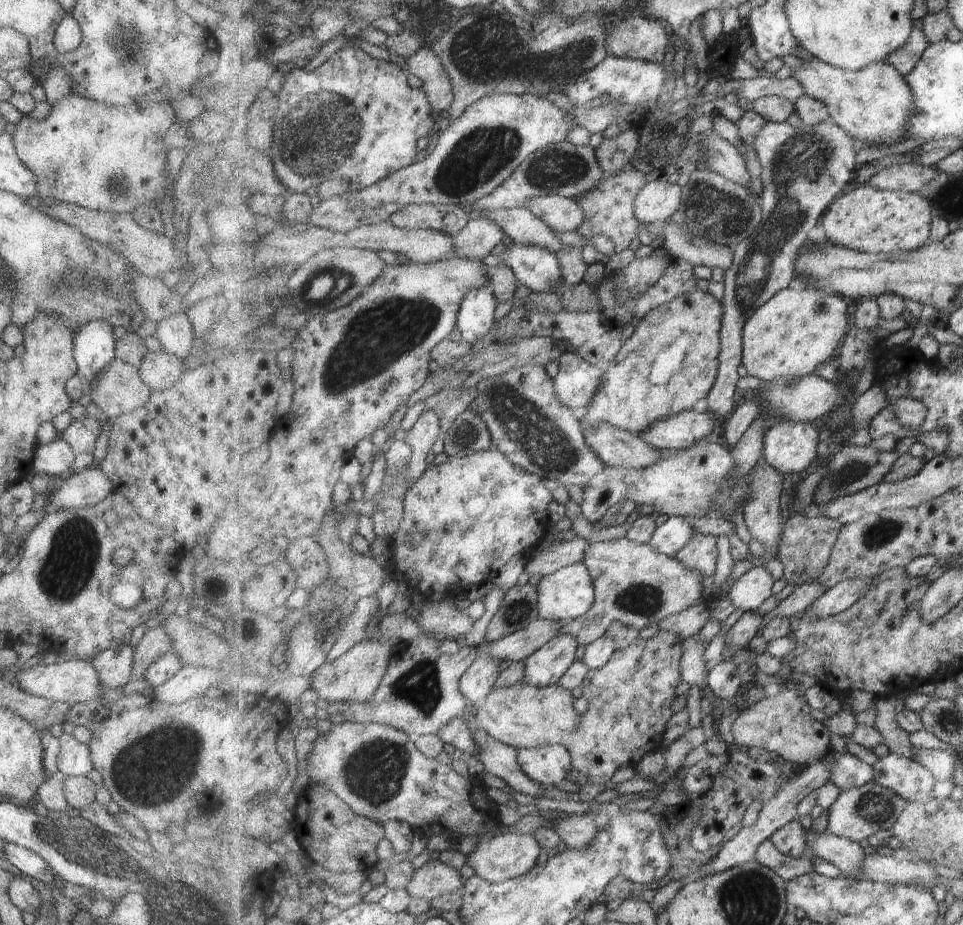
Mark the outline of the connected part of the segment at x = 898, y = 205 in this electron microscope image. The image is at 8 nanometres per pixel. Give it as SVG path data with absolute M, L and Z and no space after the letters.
M869 184L837 197L821 219L831 243L866 253L892 253L915 250L929 243L934 215L929 200L919 193L888 191Z

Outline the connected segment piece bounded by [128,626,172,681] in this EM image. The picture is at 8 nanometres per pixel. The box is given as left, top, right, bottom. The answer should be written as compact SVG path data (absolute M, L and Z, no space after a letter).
M160 626L153 628L153 630L145 629L136 647L132 649L132 669L128 680L143 679L148 666L158 656L165 654L169 650L172 650L170 638Z

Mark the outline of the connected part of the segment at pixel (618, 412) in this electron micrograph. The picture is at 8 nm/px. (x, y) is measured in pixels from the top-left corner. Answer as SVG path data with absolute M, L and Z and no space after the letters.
M699 288L650 310L642 319L636 321L635 331L623 343L617 358L604 371L604 379L591 406L578 412L581 426L594 427L608 422L633 434L639 434L657 419L691 411L697 400L707 398L716 384L717 368L720 368L719 354L722 351L719 336L723 320L723 303L708 291Z

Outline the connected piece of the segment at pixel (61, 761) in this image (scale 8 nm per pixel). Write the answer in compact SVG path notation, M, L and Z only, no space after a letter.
M62 733L58 737L59 751L56 768L64 776L85 776L92 768L88 746L76 741L71 734Z

